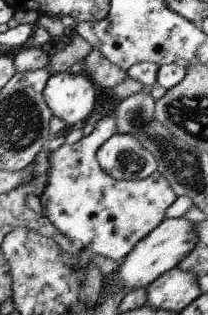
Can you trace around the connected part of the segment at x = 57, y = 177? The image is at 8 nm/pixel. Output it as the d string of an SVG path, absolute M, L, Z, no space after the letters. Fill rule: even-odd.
M101 115L97 119L93 131L85 135L73 145L61 145L49 154L49 173L43 185L43 191L39 196L45 218L70 241L89 253L101 255L113 261L121 261L131 250L137 241L140 241L147 233L150 233L164 219L165 209L173 203L176 196L172 193L167 181L152 172L145 179L129 179L129 181L117 181L111 179L101 167L97 165L95 153L97 149L115 134L115 121L111 115Z

